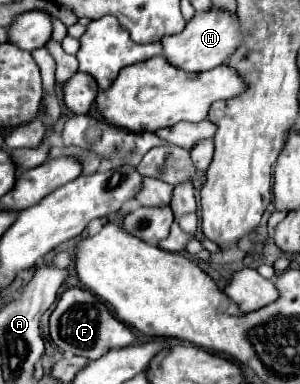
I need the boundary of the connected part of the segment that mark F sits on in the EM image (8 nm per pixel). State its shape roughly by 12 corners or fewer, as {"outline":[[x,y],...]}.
{"outline":[[62,292],[50,336],[66,354],[98,360],[136,342],[104,302]]}

